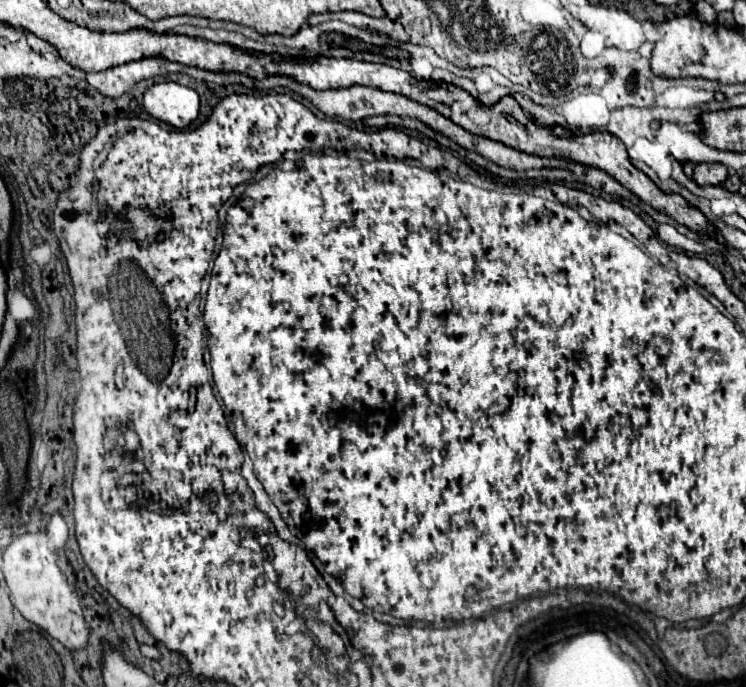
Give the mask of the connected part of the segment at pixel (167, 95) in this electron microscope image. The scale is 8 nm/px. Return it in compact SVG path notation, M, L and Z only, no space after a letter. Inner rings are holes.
M161 82L145 92L143 106L153 118L183 130L199 116L199 94L177 82Z

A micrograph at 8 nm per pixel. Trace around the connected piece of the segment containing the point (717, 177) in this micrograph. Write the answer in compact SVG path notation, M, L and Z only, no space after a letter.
M699 164L695 166L693 180L699 186L721 186L727 180L727 168L723 164Z

